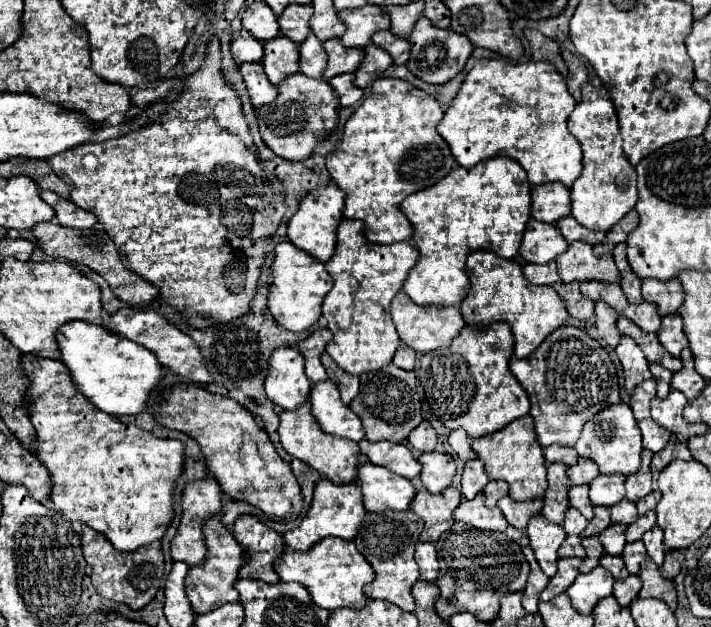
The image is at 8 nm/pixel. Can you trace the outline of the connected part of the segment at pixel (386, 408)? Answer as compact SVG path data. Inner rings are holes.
M394 363L374 373L362 373L360 393L350 403L350 407L362 419L368 441L388 439L394 443L402 443L410 435L410 431L422 423L422 409L420 409L420 397L416 391L414 371L404 371Z

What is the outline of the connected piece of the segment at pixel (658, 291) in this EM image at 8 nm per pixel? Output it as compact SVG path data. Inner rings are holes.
M642 279L642 297L648 303L658 305L658 313L664 317L668 313L678 313L684 293L678 279L672 281L656 281L656 279Z

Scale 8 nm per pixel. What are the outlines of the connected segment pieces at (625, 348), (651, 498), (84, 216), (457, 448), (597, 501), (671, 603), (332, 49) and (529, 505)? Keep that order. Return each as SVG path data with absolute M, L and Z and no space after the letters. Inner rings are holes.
M622 337L620 345L616 347L616 355L624 367L624 379L626 379L624 387L628 393L632 393L636 385L652 377L652 373L648 371L648 361L644 353L638 349L638 345L630 337Z
M654 489L654 491L650 491L646 497L642 497L636 505L638 505L638 513L642 515L644 511L648 511L648 509L654 509L656 505L658 505L658 501L660 501L660 491L658 489Z
M42 191L40 197L56 211L56 219L64 227L74 227L74 229L90 229L96 223L96 217L92 213L86 213L84 209L76 207L72 201L58 197L52 191Z
M454 429L454 431L450 431L450 435L448 435L448 443L450 443L454 455L456 455L462 463L472 461L472 459L478 457L478 455L472 451L472 447L470 447L468 433L464 433L464 429Z
M598 475L590 483L590 501L592 505L612 507L624 499L624 481L620 475Z
M650 557L640 565L638 577L642 579L642 589L640 589L638 597L662 599L672 611L676 609L676 589L674 589L674 583L660 575L656 563Z
M340 37L328 39L322 45L324 45L324 51L328 53L328 65L324 69L324 79L330 79L330 77L342 75L342 73L354 73L364 57L362 49L344 47Z
M502 497L498 501L498 507L502 509L506 521L520 529L520 531L526 531L526 525L530 521L530 517L538 515L540 509L542 509L542 499L534 499L534 501L514 501L512 497Z

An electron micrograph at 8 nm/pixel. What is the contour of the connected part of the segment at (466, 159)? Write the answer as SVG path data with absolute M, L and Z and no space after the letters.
M478 59L464 77L458 95L446 107L444 117L438 123L438 133L448 143L460 167L474 167L484 159L506 155L516 159L526 169L528 181L532 185L560 181L570 187L582 171L582 147L566 127L568 115L574 107L576 101L568 93L564 77L556 71L554 65L544 61L526 61L512 65L504 63L502 59Z

